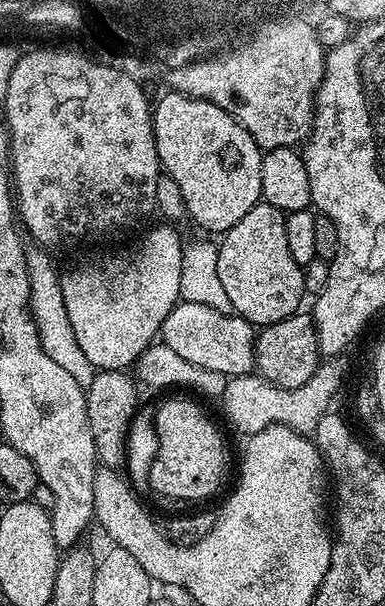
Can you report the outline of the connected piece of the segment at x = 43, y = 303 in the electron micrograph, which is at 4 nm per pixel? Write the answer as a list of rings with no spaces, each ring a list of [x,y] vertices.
[[[43,247],[27,249],[31,317],[35,320],[41,347],[45,347],[45,353],[49,355],[49,359],[54,359],[68,375],[73,375],[73,379],[77,379],[77,383],[86,387],[89,383],[93,383],[97,370],[93,363],[89,363],[89,359],[85,359],[85,351],[81,351],[81,346],[77,344],[73,323],[69,323],[69,311],[65,311],[65,295],[61,295],[60,270],[55,269],[47,253],[50,252]]]

